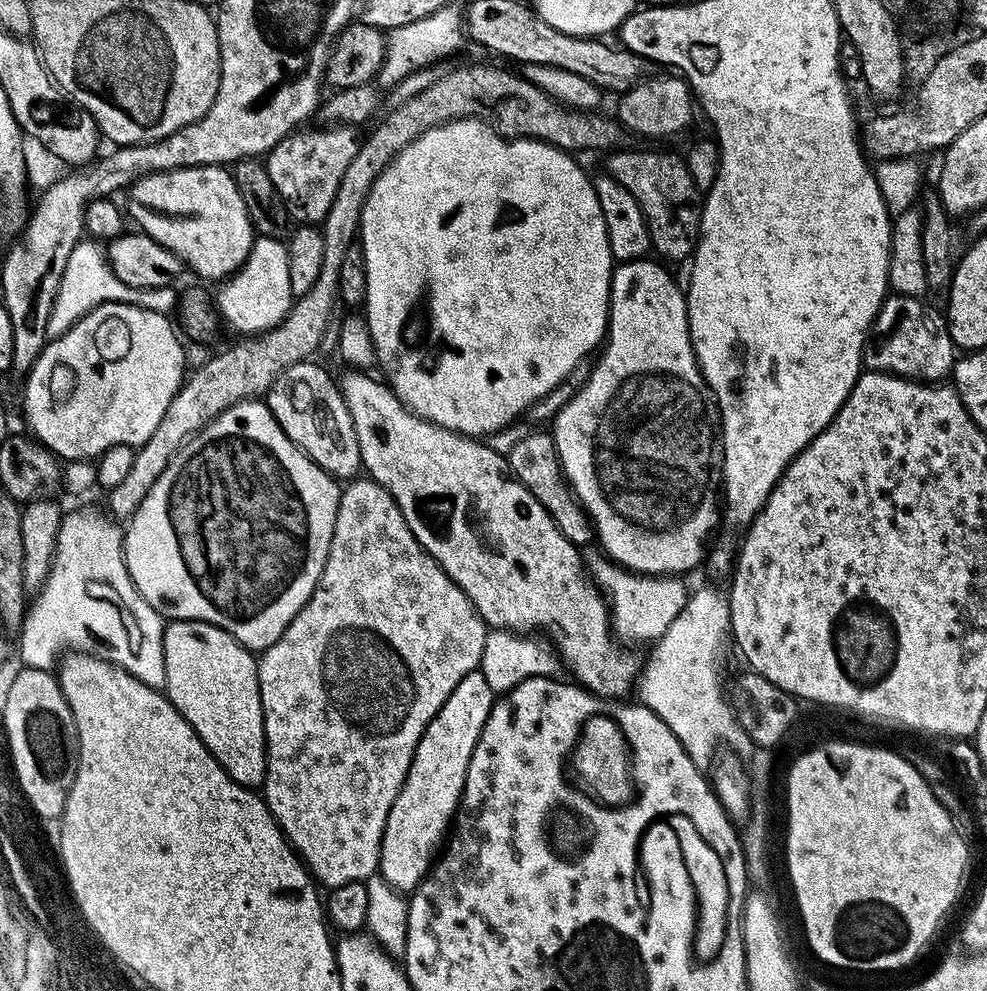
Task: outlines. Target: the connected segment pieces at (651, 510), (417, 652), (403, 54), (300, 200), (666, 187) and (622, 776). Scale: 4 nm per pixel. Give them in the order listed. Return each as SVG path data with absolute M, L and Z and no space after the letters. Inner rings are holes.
M645 258L621 263L613 271L612 296L608 300L608 331L606 343L599 353L600 361L592 364L592 372L588 375L586 383L576 391L574 398L570 398L570 402L566 402L566 406L562 406L562 410L550 424L550 435L556 447L556 456L560 459L564 478L572 487L572 495L588 513L595 539L598 544L600 540L601 546L604 547L601 548L603 555L619 564L621 568L639 572L642 576L680 576L691 568L698 567L699 564L703 565L706 560L706 549L709 547L708 539L711 538L712 531L722 524L724 437L720 435L720 408L716 405L715 394L700 372L692 349L685 289L679 288L675 278L663 267L667 268L655 259Z
M353 478L343 485L338 502L338 514L334 522L334 534L326 558L326 566L318 578L314 594L302 606L302 610L286 626L282 638L259 653L256 669L258 670L258 690L262 698L262 718L266 734L266 778L262 785L264 803L279 824L285 840L296 849L296 855L304 861L304 867L312 874L317 885L331 890L346 886L346 882L366 881L377 875L380 866L380 847L386 830L386 818L398 790L406 782L414 750L426 730L426 726L442 710L442 702L454 694L454 686L466 678L466 674L477 671L482 658L482 646L486 646L489 627L478 614L478 610L466 598L464 591L434 562L434 558L414 538L402 510L394 498L378 482L371 478Z
M450 2L426 18L391 29L385 39L384 62L376 79L377 85L381 89L390 90L409 74L438 64L438 61L458 51L462 42L464 43L463 17L463 7Z
M316 126L313 132L297 131L285 136L266 153L266 167L274 190L282 194L282 202L293 221L304 226L319 225L330 214L330 202L338 194L338 182L346 174L346 166L358 154L361 137L352 126Z
M616 150L611 153L612 156L608 160L608 168L606 168L607 175L611 176L613 180L616 180L623 186L623 188L632 195L634 202L638 202L638 206L644 211L648 218L648 233L652 239L651 251L655 253L661 261L669 262L668 260L684 260L687 261L691 257L692 253L696 251L696 243L700 237L700 223L702 222L702 210L704 209L704 201L702 194L698 190L698 186L694 186L694 178L690 178L690 170L686 166L684 156L678 154L675 156L672 152L620 152L624 150Z
M599 709L598 714L590 717L580 728L580 736L570 757L571 771L572 768L576 771L577 778L581 780L577 781L585 793L597 802L604 799L607 807L623 807L634 796L631 780L634 753L631 752L631 741L628 741L627 734L618 713ZM604 788L608 789L604 792Z

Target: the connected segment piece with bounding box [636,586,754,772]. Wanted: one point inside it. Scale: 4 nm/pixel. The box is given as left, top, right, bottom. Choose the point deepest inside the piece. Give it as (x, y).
(680, 682)

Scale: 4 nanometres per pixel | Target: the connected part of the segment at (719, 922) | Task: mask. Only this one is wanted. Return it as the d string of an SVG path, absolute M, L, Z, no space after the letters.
M674 818L674 828L678 836L682 838L686 864L692 864L692 868L696 868L696 872L692 872L688 880L690 880L690 892L698 892L700 904L702 904L702 922L700 922L698 948L696 948L696 952L700 952L696 970L700 970L700 968L708 968L710 964L714 964L724 952L724 946L730 934L730 906L732 906L730 880L726 874L726 864L722 860L722 854L718 854L712 848L712 844L702 834L696 832L696 824L688 824L684 818Z

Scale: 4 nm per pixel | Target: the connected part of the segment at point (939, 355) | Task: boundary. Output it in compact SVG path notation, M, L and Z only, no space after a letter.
M895 294L885 299L864 342L862 364L865 369L921 382L944 382L951 377L958 359L958 349L948 333L945 313L924 302L919 296Z

